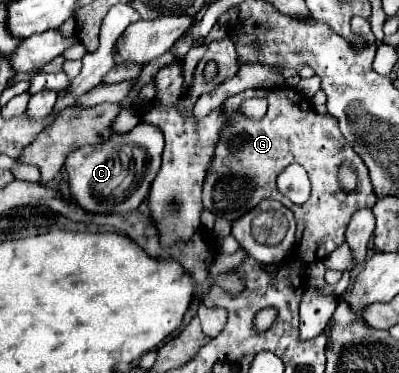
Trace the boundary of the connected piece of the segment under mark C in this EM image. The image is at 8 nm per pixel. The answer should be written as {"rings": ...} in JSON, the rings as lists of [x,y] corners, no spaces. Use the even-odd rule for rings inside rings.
{"rings":[[[138,124],[136,128],[132,128],[126,134],[110,136],[106,142],[102,142],[102,146],[84,146],[82,150],[70,152],[64,168],[68,172],[72,202],[76,202],[82,210],[86,210],[90,214],[120,214],[120,212],[136,210],[148,196],[150,184],[152,184],[156,172],[160,170],[162,146],[164,146],[164,138],[156,126]]]}

